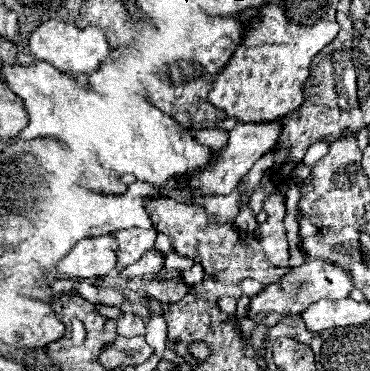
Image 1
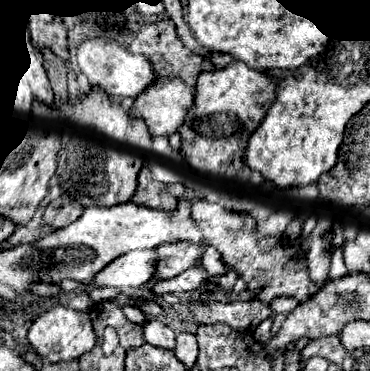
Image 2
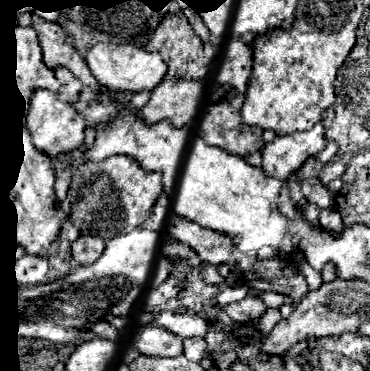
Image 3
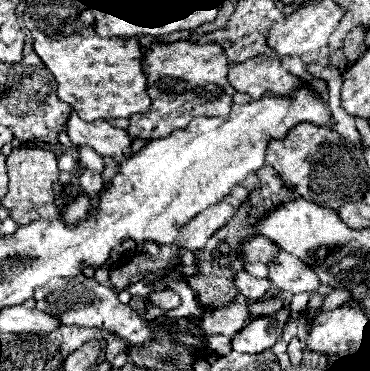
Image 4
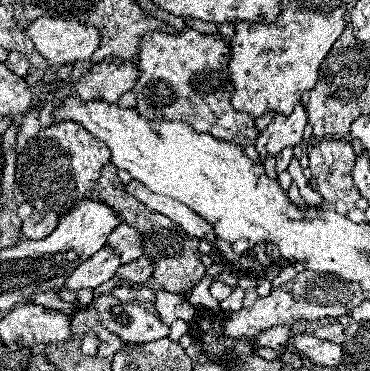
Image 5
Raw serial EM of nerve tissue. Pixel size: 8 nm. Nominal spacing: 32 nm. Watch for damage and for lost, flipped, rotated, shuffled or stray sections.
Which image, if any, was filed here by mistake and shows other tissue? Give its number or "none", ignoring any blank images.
none

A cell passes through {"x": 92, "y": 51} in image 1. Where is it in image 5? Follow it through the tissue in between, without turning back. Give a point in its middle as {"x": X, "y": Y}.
{"x": 61, "y": 42}

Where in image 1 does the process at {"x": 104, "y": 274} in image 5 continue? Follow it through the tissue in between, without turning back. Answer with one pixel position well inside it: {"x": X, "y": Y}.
{"x": 95, "y": 257}

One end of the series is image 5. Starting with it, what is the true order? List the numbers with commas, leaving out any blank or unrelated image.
5, 4, 3, 2, 1

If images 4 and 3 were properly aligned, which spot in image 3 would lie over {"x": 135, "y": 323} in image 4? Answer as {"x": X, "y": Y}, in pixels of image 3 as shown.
{"x": 274, "y": 335}

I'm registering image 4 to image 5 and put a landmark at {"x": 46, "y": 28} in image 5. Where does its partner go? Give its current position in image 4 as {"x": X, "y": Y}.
{"x": 326, "y": 10}

